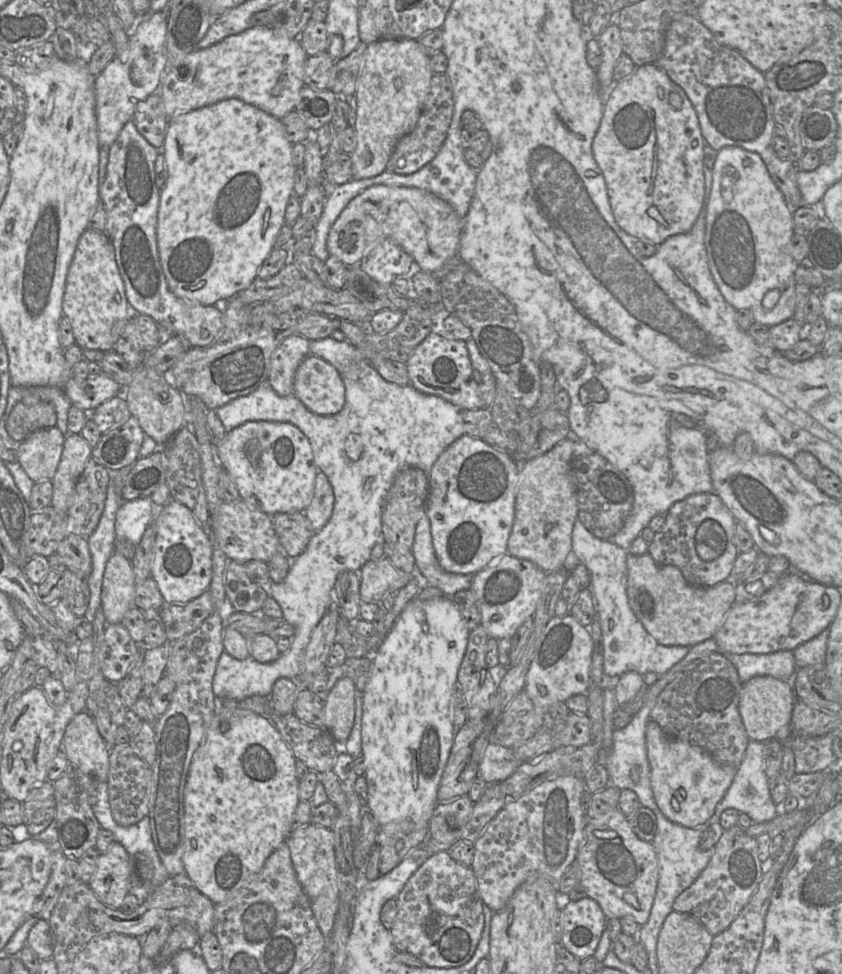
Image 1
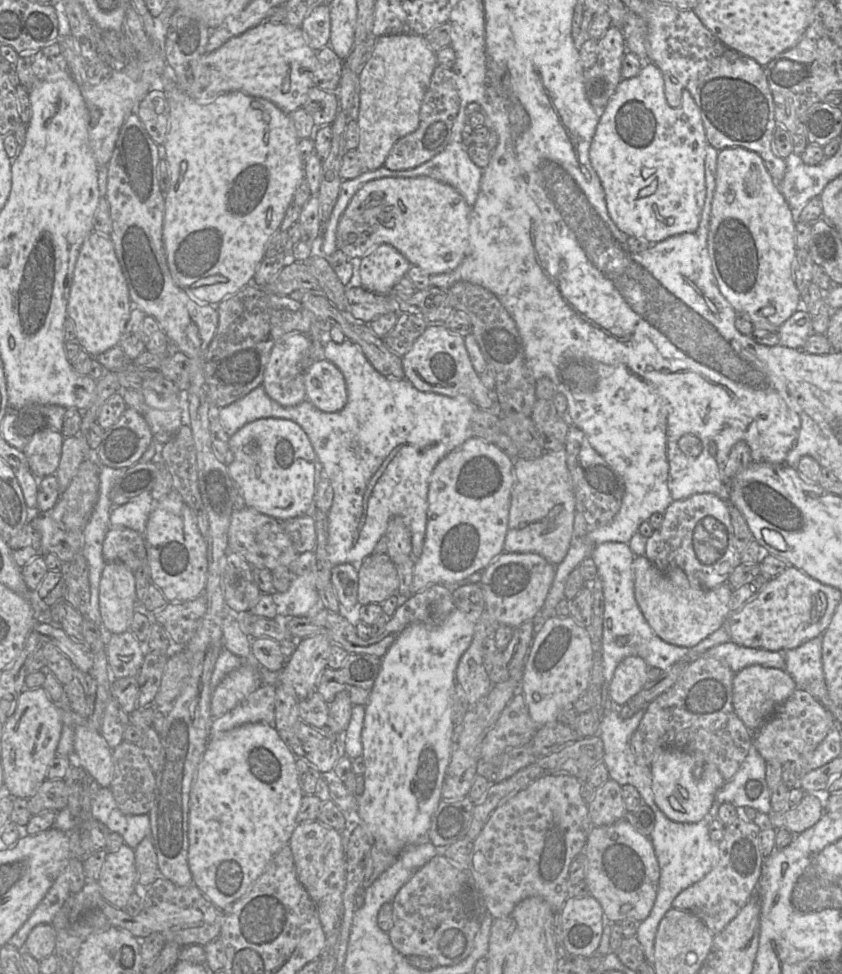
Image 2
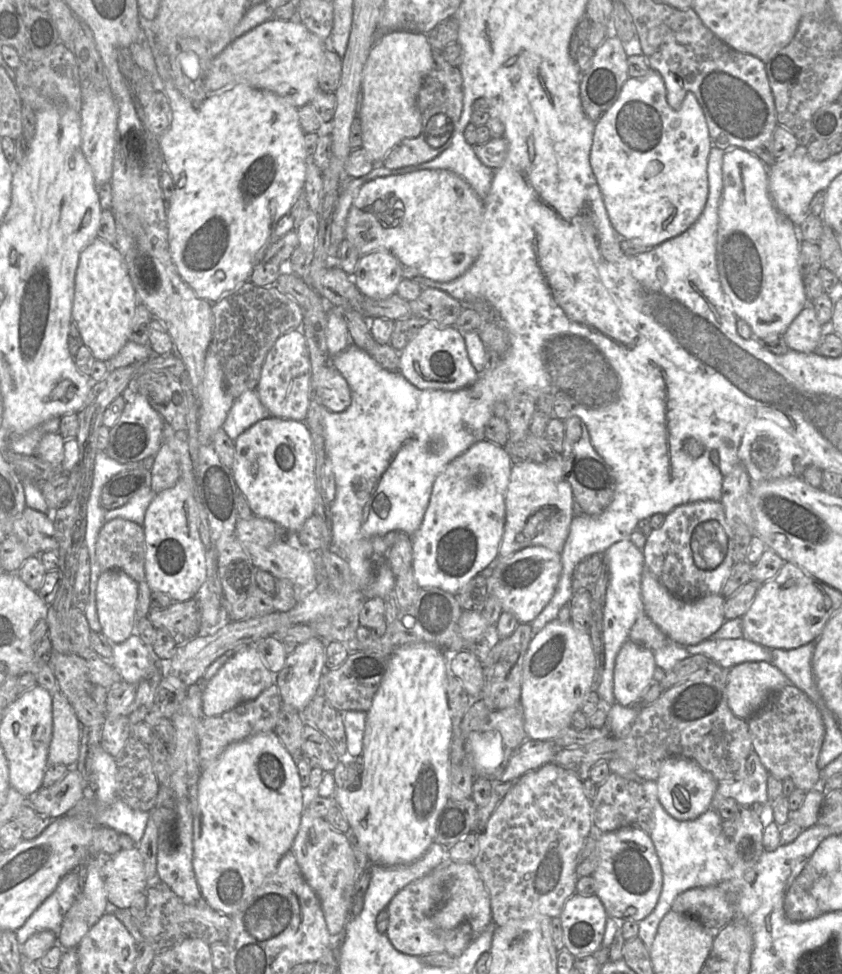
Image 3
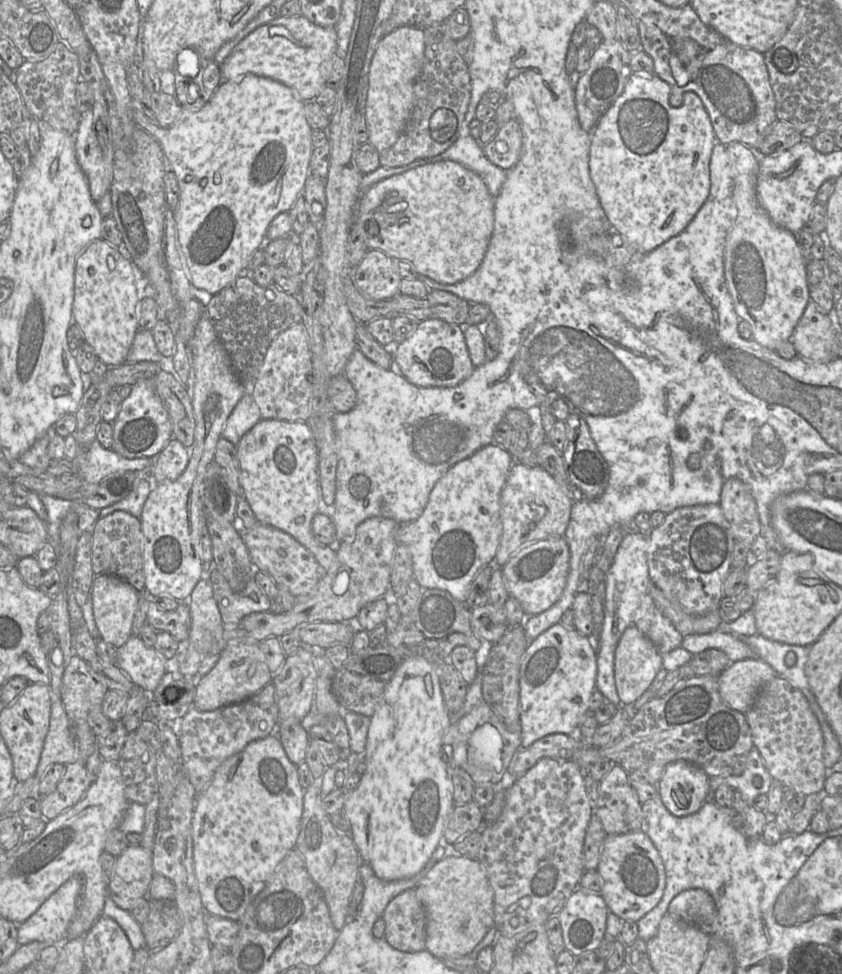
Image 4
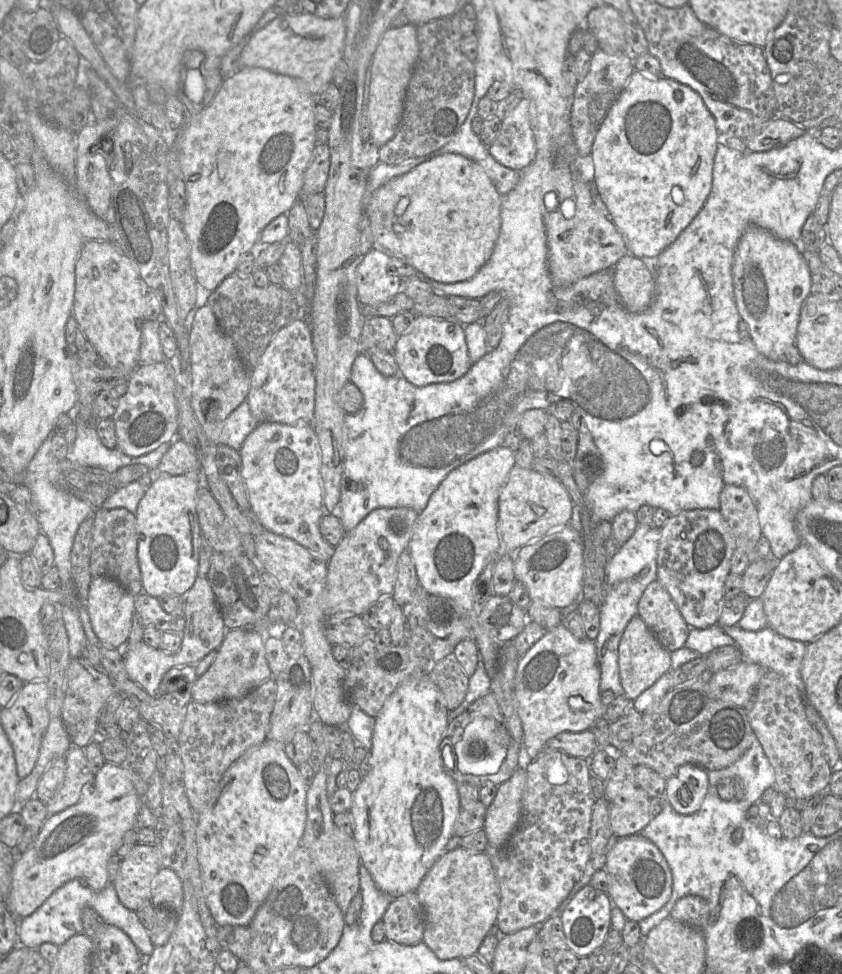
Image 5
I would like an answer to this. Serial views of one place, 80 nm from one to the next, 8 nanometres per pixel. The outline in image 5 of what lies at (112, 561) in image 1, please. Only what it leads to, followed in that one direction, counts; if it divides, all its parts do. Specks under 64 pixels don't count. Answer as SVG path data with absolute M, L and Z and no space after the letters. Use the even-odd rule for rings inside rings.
M103 576L92 579L85 607L100 641L114 648L126 645L135 611L135 597L115 579Z

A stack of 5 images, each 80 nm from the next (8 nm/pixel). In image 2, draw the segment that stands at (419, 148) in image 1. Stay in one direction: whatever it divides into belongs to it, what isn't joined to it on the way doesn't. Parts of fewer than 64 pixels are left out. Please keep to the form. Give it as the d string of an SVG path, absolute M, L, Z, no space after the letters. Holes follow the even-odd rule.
M437 65L420 108L419 127L400 138L389 152L384 165L393 171L416 168L439 154L449 144L452 129L460 107L460 97L453 69Z

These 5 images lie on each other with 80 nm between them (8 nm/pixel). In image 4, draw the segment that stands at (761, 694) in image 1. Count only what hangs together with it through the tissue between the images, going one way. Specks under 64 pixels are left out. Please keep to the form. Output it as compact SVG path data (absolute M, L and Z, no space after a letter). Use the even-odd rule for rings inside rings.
M759 658L731 662L719 675L719 693L732 709L746 714L760 688L777 673Z

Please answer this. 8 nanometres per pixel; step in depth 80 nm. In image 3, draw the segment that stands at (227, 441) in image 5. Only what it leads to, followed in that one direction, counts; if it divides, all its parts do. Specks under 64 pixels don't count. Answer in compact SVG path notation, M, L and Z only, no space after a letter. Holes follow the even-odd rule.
M247 390L234 400L222 428L234 441L250 426L269 416L269 411L259 400L256 391Z

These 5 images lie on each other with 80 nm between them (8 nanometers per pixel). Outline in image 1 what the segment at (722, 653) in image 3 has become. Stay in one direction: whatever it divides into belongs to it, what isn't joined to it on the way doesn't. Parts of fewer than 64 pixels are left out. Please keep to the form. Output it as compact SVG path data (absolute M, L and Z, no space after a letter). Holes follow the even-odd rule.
M780 650L765 654L723 654L735 666L742 683L755 676L772 676L792 683L796 671L793 651Z

